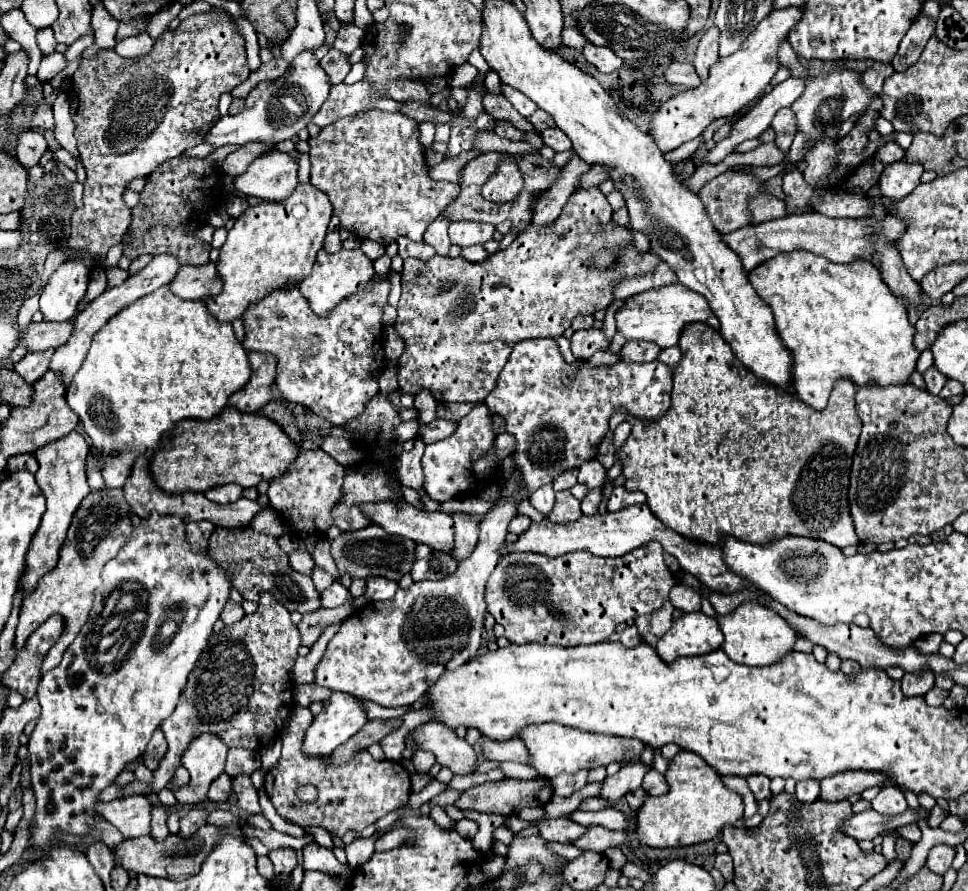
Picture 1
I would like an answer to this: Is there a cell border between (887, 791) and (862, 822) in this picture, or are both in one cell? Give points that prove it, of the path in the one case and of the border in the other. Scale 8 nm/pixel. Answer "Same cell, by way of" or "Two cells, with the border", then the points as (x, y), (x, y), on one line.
Two cells, with the border (871, 808), (873, 808), (877, 813), (884, 815), (885, 817), (901, 816), (908, 809)

